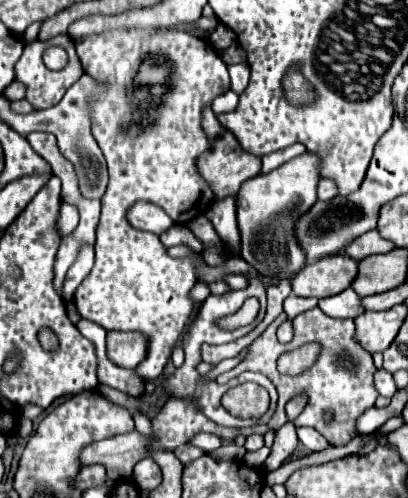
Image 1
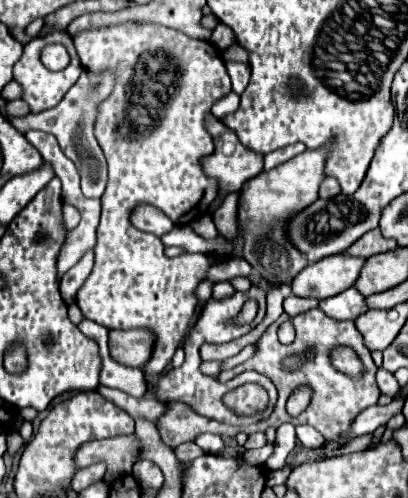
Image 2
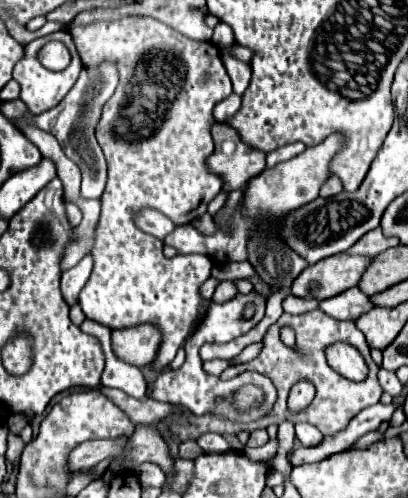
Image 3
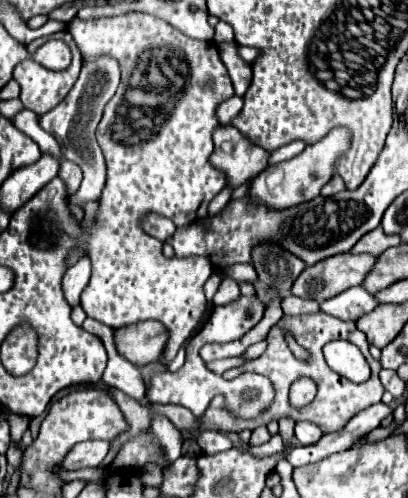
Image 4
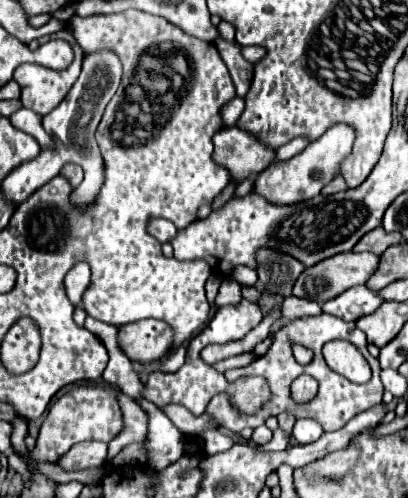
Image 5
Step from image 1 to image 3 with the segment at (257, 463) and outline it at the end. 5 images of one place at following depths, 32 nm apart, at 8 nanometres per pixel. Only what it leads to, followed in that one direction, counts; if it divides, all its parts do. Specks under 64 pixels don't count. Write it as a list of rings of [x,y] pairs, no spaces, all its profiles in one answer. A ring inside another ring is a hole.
[[[270,440],[268,444],[264,444],[260,448],[250,448],[248,450],[248,456],[254,462],[264,462],[264,460],[268,460],[268,458],[272,458],[276,454],[276,444],[278,444],[278,440]]]

